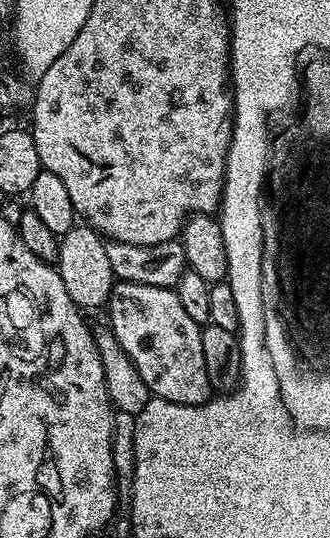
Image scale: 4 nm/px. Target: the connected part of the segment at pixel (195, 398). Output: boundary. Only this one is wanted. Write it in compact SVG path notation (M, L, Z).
M117 280L107 311L109 330L153 396L185 405L205 404L212 391L212 379L204 363L203 328L181 306L177 290Z

